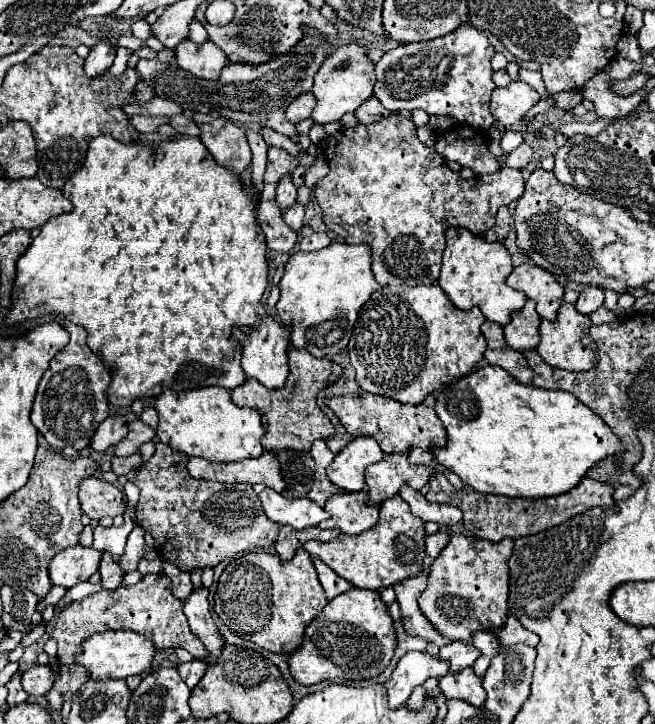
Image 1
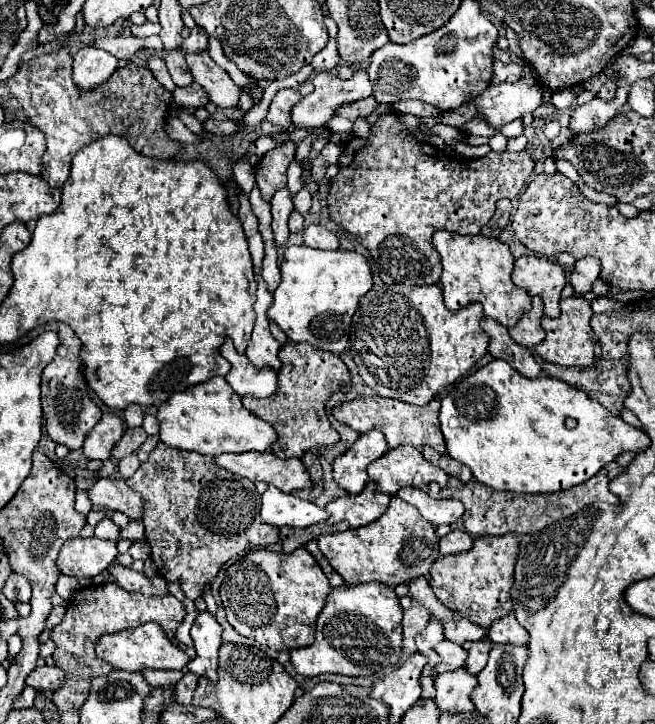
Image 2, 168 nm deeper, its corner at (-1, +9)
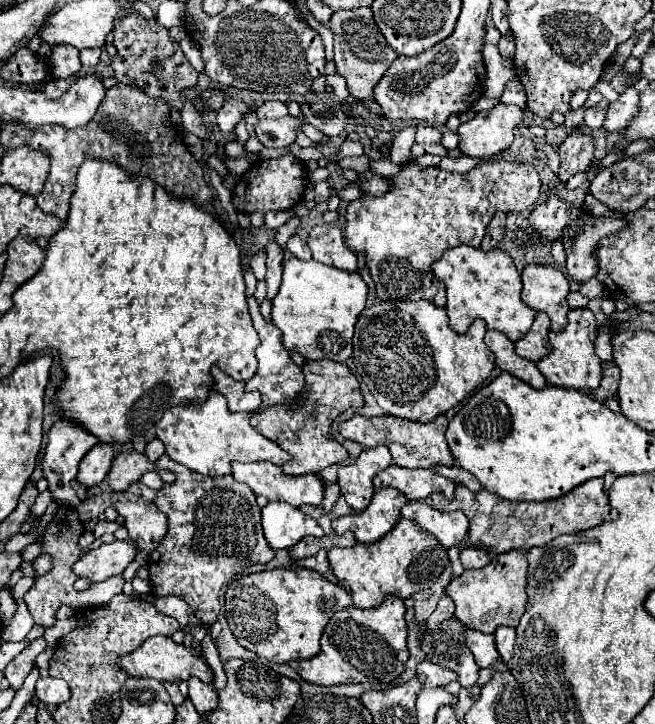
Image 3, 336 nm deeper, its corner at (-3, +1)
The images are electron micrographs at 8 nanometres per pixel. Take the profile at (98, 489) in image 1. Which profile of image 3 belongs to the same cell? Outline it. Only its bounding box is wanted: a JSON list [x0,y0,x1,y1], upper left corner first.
[77,490,169,554]

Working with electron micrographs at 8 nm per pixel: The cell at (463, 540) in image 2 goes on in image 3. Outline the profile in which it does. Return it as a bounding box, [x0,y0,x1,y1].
[461,548,491,568]

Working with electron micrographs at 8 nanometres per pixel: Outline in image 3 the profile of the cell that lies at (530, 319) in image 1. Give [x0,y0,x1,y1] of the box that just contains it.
[515,312,551,362]

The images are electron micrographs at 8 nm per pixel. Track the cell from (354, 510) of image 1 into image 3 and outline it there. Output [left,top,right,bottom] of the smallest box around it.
[333,488,409,544]

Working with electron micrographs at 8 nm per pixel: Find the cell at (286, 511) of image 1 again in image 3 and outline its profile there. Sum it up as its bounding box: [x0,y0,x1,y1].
[263,502,321,550]

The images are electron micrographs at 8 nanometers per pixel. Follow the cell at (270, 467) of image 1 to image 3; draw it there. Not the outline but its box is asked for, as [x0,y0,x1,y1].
[233,462,323,508]

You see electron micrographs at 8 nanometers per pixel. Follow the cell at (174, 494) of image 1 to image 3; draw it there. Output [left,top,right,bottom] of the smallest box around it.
[151,454,275,624]

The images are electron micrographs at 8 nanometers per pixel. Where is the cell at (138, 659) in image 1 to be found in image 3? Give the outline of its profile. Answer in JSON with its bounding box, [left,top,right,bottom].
[119,636,213,682]

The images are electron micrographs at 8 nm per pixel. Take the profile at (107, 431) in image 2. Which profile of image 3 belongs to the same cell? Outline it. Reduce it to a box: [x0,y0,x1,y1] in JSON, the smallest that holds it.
[75,444,113,488]

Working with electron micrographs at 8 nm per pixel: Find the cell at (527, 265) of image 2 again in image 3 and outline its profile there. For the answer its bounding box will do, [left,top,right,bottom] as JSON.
[521,266,569,332]

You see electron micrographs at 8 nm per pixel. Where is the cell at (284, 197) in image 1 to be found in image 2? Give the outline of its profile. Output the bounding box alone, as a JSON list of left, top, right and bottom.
[271,188,293,246]

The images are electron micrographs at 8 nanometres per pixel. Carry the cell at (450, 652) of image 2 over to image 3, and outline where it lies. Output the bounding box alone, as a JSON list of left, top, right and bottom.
[417,660,455,688]

